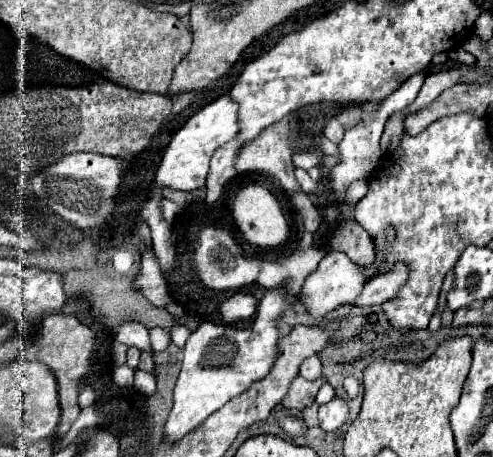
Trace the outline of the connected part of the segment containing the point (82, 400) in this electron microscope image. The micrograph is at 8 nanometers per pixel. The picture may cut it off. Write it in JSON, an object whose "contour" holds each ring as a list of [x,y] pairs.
{"contour":[[[92,385],[84,387],[84,391],[82,391],[80,397],[78,397],[78,405],[84,409],[84,407],[94,405],[94,401],[96,401],[96,391],[94,391],[94,387],[92,387]]]}

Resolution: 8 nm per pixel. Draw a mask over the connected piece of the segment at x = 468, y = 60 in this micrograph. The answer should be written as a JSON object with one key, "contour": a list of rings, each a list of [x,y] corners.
{"contour":[[[462,47],[448,51],[447,55],[452,60],[458,61],[461,64],[471,64],[476,60],[473,55],[466,52]]]}

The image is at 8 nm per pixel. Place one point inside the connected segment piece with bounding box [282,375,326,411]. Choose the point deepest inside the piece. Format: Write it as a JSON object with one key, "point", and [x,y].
{"point":[302,393]}

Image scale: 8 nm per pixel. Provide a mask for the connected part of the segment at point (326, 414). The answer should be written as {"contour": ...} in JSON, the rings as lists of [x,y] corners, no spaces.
{"contour":[[[332,399],[330,403],[322,405],[318,411],[318,419],[320,419],[320,427],[324,431],[336,431],[342,427],[342,423],[348,417],[348,405],[342,399]]]}

